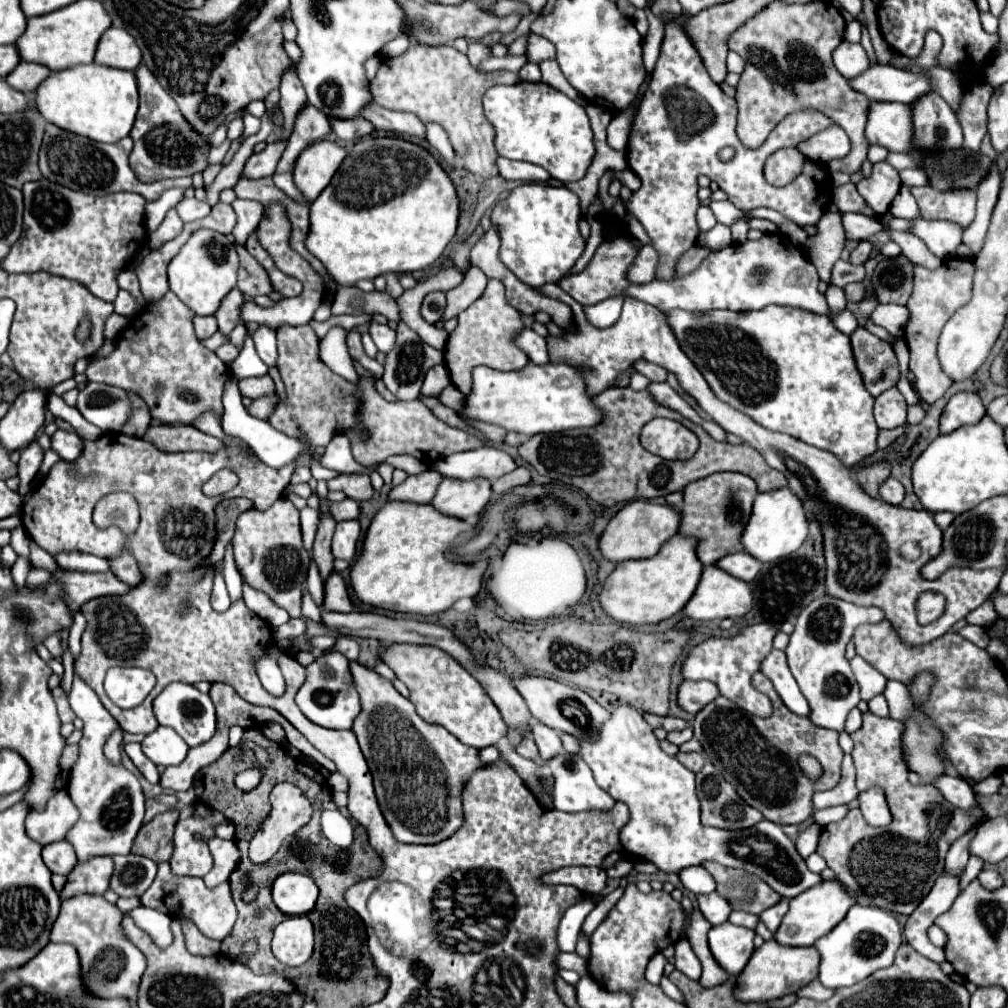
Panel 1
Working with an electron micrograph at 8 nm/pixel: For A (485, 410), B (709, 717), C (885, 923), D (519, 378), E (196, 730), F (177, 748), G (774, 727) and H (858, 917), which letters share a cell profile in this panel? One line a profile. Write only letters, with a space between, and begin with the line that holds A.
A D
B G
C H
E
F

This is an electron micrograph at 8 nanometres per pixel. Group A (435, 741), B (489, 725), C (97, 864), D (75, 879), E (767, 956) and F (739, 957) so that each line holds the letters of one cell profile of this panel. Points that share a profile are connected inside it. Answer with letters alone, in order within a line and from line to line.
A
B
C D
E
F

